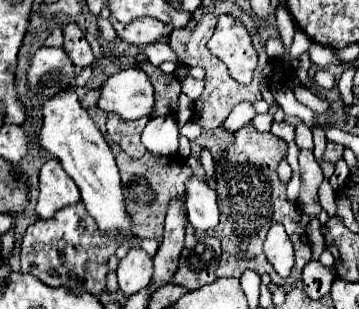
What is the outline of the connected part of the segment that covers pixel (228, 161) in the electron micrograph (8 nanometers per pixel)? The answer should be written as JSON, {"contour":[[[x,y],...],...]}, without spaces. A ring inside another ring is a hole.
{"contour":[[[241,127],[235,133],[235,143],[225,151],[225,155],[215,163],[217,171],[217,185],[215,191],[219,195],[219,211],[221,221],[215,229],[205,231],[211,237],[217,237],[221,241],[221,259],[215,269],[217,277],[241,277],[243,271],[255,269],[259,275],[269,273],[271,281],[279,287],[291,287],[295,281],[299,281],[303,267],[311,261],[311,243],[307,239],[305,229],[299,225],[301,211],[295,203],[287,199],[287,183],[281,183],[277,175],[277,167],[281,159],[287,157],[287,143],[271,133],[257,133],[247,131]],[[273,223],[283,223],[287,229],[287,235],[293,241],[295,247],[295,279],[281,279],[275,273],[273,265],[263,255],[263,239],[265,233]],[[239,251],[251,251],[255,259],[237,259],[235,255]]]}

